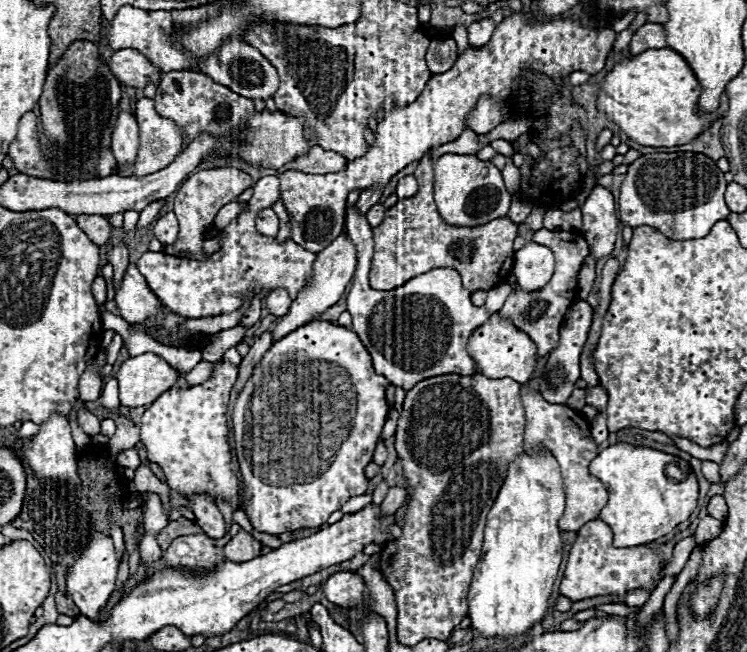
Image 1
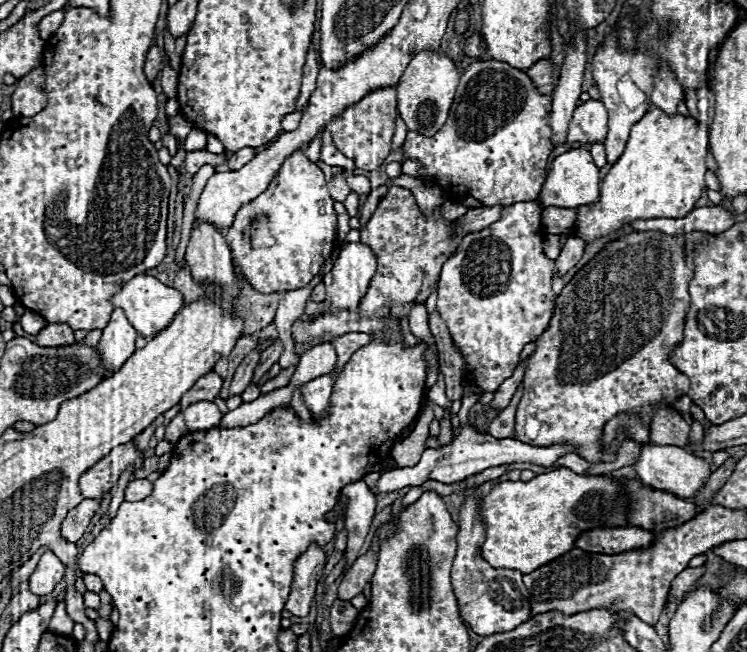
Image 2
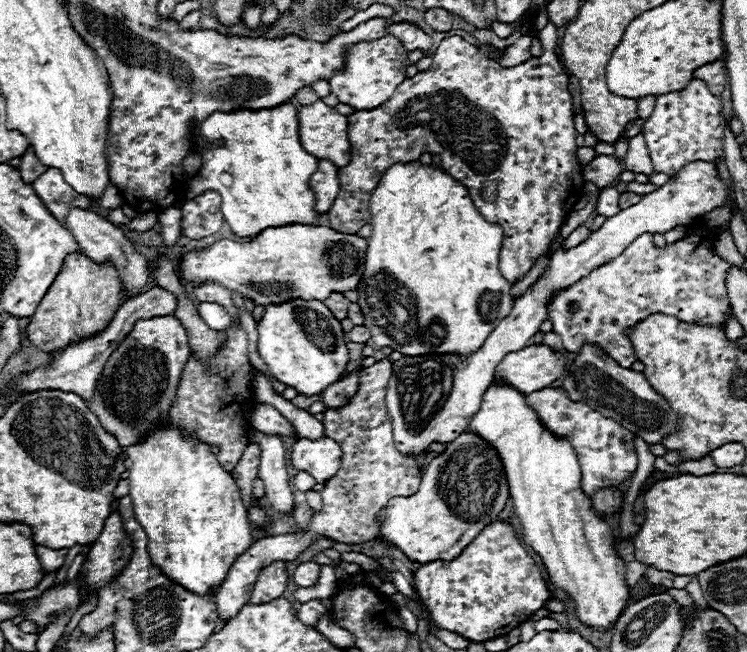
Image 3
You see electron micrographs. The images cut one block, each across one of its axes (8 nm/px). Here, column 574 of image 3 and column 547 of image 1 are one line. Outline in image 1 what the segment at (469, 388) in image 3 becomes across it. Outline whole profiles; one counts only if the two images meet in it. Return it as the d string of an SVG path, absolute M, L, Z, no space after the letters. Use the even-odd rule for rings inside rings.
M526 242L516 254L514 254L514 266L512 272L516 276L516 282L526 292L534 292L544 288L548 280L554 274L554 254L548 246Z

